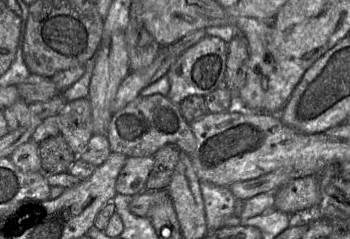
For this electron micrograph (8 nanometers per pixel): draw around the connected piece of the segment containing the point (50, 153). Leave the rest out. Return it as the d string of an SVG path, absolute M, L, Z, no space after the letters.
M61 135L41 141L38 149L44 174L67 172L77 158Z

